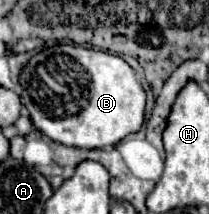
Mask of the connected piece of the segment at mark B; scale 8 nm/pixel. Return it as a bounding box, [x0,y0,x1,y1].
[21,44,145,148]

